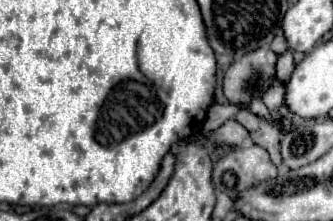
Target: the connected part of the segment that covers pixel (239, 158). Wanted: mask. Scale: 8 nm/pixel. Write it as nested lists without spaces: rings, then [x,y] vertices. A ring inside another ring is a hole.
[[[252,145],[248,149],[236,147],[236,149],[228,151],[214,165],[214,185],[230,197],[238,197],[242,191],[254,187],[256,183],[272,179],[272,177],[276,177],[276,165],[270,161],[268,153],[258,145]],[[226,171],[232,171],[236,175],[234,189],[228,189],[222,183],[222,175]]]

